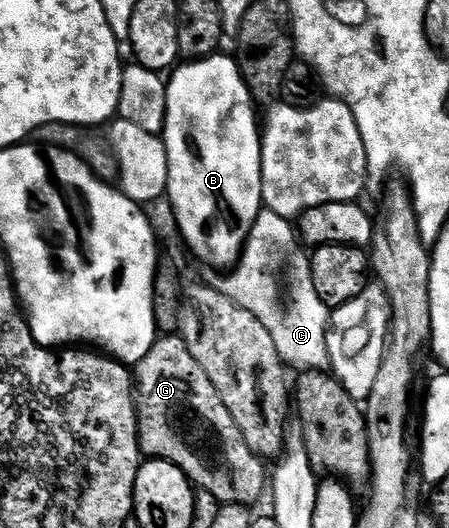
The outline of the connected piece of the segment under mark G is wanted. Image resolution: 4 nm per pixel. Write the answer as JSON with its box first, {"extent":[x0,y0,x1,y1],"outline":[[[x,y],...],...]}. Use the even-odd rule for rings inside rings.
{"extent":[134,337,266,506],"outline":[[[161,337],[153,344],[152,351],[138,364],[134,374],[134,403],[138,411],[138,433],[140,435],[140,452],[148,458],[161,458],[178,468],[188,476],[193,487],[210,492],[221,504],[248,506],[266,494],[266,474],[259,454],[249,450],[234,416],[222,404],[222,396],[210,384],[210,376],[194,360],[188,343],[183,337]]]}

